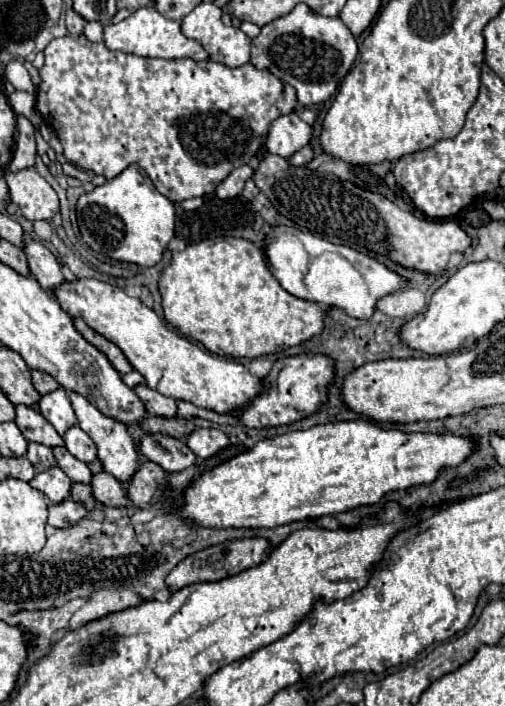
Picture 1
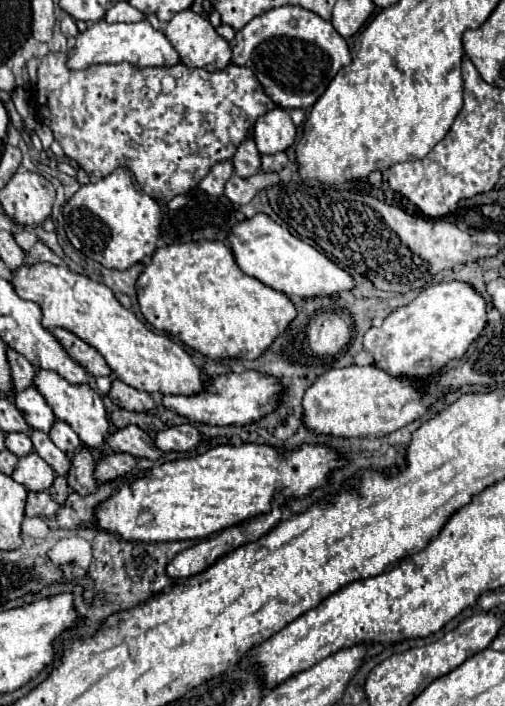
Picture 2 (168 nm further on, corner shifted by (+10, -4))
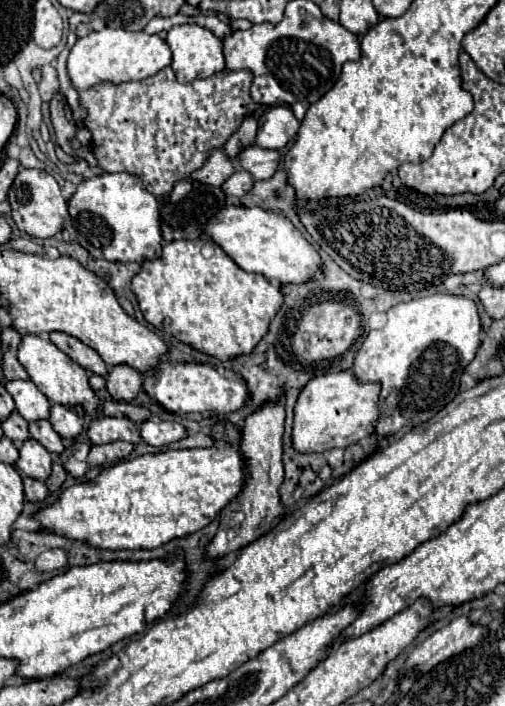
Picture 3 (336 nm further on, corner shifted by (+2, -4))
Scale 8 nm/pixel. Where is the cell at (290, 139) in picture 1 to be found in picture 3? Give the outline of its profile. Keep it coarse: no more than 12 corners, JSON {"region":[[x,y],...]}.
{"region":[[272,107],[260,121],[256,145],[282,149],[300,121],[290,107]]}

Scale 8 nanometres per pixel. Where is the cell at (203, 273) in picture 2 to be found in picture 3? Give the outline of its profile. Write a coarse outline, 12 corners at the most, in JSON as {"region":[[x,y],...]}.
{"region":[[212,239],[166,245],[132,279],[156,329],[220,361],[284,305]]}

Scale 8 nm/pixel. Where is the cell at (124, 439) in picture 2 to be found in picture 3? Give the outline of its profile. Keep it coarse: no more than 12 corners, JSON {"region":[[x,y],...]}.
{"region":[[100,417],[90,423],[94,445],[144,443],[130,419]]}

